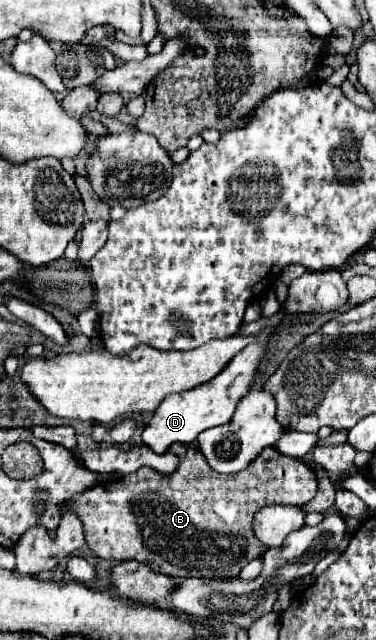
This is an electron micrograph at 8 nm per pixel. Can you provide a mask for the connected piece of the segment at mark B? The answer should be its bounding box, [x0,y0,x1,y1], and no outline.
[61,445,317,579]

